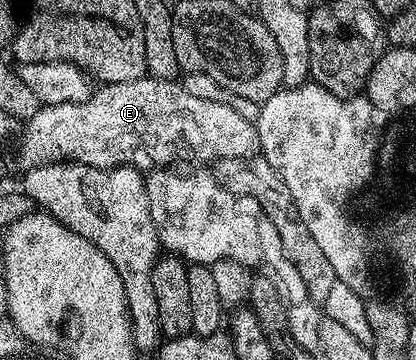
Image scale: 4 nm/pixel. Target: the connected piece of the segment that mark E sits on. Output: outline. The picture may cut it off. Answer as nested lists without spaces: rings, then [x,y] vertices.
[[[143,76],[132,80],[131,82],[108,82],[99,85],[97,89],[91,93],[87,102],[80,104],[56,104],[55,106],[39,105],[36,116],[25,119],[22,130],[22,143],[18,146],[18,166],[19,171],[35,170],[37,166],[51,166],[57,162],[79,162],[82,166],[91,166],[92,168],[100,168],[101,170],[111,170],[113,166],[136,166],[143,172],[149,172],[155,167],[170,168],[174,162],[207,162],[213,163],[220,158],[245,158],[253,155],[258,150],[258,131],[255,123],[249,118],[240,116],[240,112],[236,112],[226,102],[213,102],[212,100],[200,100],[197,96],[188,96],[188,92],[184,92],[181,81],[171,80],[168,78],[152,78]]]

